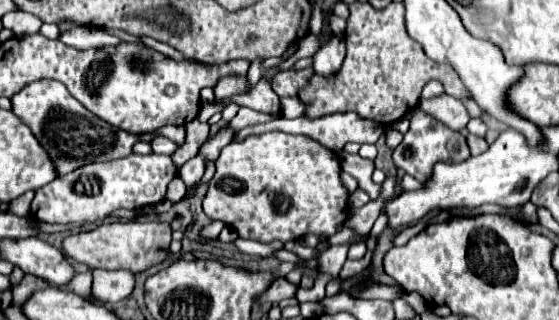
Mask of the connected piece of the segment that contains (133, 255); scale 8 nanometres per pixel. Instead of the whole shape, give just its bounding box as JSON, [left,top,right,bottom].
[62,220,172,272]

